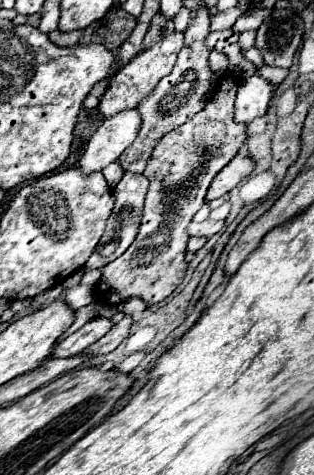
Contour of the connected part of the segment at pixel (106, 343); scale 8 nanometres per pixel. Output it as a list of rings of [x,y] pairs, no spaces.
[[[124,316],[124,320],[122,320],[118,326],[112,326],[112,330],[110,330],[102,340],[98,340],[94,346],[86,348],[82,354],[102,356],[102,354],[108,354],[108,352],[116,350],[116,348],[120,346],[120,342],[128,338],[130,326],[132,326],[132,318],[130,318],[130,316]]]

